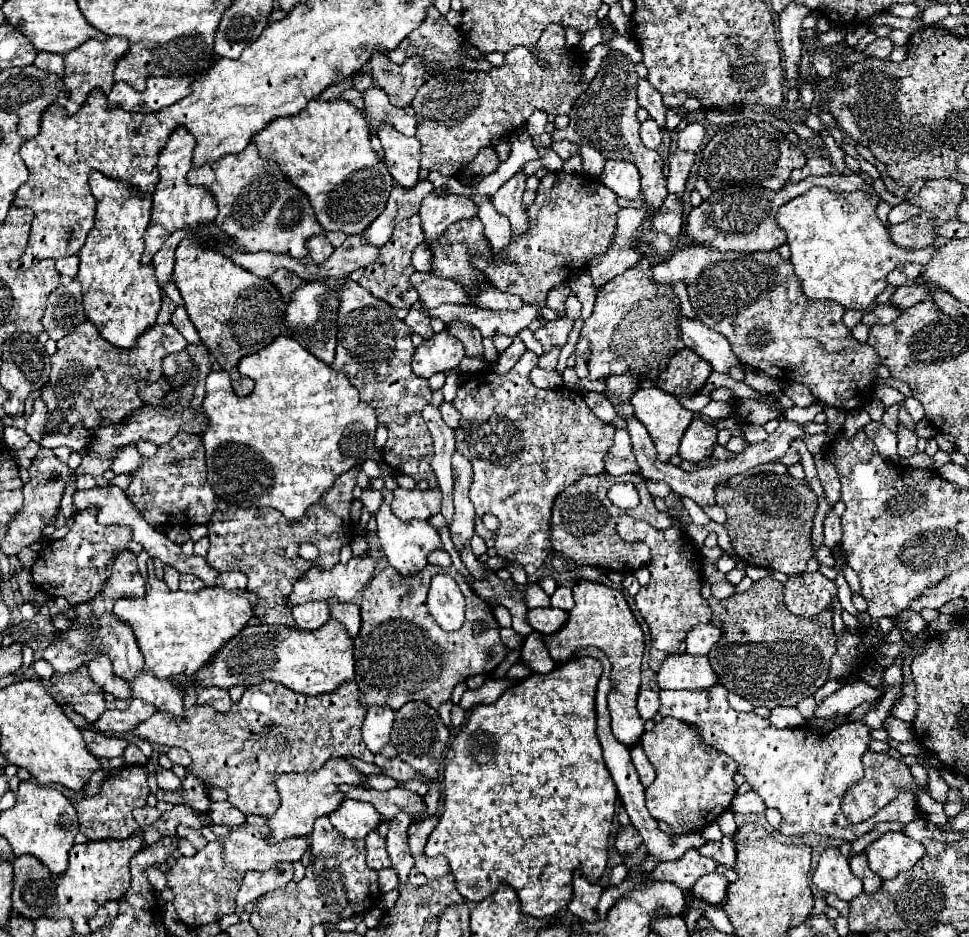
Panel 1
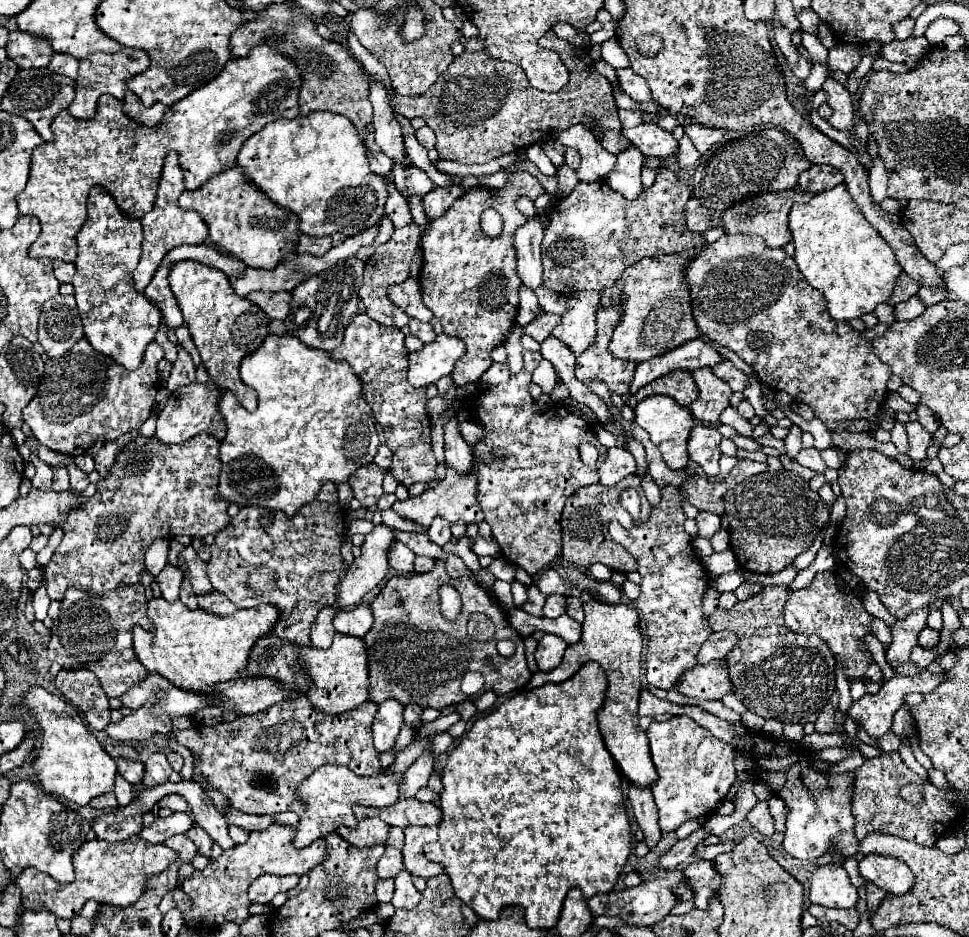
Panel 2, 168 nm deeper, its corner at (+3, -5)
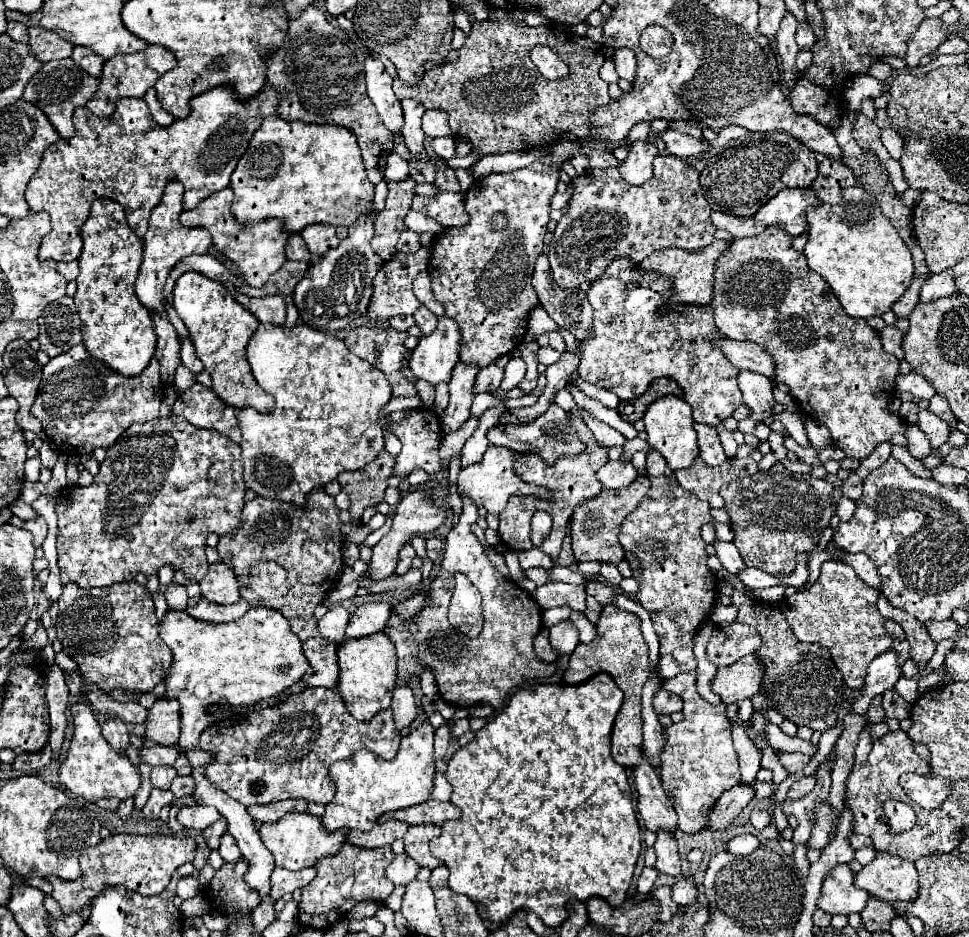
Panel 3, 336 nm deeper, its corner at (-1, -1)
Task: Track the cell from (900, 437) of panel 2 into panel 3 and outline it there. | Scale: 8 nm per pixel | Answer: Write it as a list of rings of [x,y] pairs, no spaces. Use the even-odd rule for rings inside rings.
[[[907,424],[903,434],[905,434],[905,438],[907,438],[907,448],[909,448],[909,452],[911,452],[915,458],[923,460],[925,456],[931,454],[929,440],[927,440],[927,436],[919,430],[917,424]]]

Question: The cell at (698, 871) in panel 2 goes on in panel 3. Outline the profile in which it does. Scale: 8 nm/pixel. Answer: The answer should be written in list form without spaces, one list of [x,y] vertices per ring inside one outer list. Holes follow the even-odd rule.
[[[693,876],[681,878],[679,882],[673,884],[673,900],[679,906],[687,906],[687,904],[695,904],[697,902],[697,884],[695,884]]]

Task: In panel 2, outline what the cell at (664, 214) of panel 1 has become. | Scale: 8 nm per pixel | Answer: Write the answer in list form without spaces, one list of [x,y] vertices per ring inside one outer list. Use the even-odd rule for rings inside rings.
[[[691,198],[685,206],[685,216],[687,216],[687,228],[693,232],[705,232],[713,226],[721,226],[723,228],[723,220],[719,212],[711,212],[705,206],[701,206],[701,202],[697,202],[697,198]]]

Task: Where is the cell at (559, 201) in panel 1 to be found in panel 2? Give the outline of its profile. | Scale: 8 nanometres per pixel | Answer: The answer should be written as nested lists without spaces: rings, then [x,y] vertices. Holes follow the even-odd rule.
[[[659,168],[653,186],[645,188],[645,192],[637,200],[629,200],[629,202],[627,198],[611,190],[605,180],[579,182],[569,198],[559,198],[555,210],[551,212],[551,224],[545,230],[545,238],[543,238],[545,286],[565,296],[579,290],[603,292],[605,288],[615,284],[615,280],[623,274],[627,266],[641,262],[645,256],[681,254],[689,248],[701,246],[705,242],[705,236],[701,232],[689,232],[689,228],[685,226],[685,204],[689,198],[691,198],[689,186],[675,172],[667,168]]]

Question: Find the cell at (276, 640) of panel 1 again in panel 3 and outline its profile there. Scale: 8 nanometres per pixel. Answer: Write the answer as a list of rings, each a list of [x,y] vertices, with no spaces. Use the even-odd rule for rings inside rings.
[[[383,632],[365,638],[345,638],[337,648],[337,662],[337,688],[347,706],[347,712],[355,720],[369,720],[375,712],[389,708],[391,692],[395,688],[395,646]]]

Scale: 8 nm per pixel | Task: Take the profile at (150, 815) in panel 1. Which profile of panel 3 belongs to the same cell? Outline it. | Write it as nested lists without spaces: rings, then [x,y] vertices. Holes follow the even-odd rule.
[[[183,806],[177,814],[177,822],[183,824],[187,830],[203,830],[219,818],[219,810],[211,806]]]

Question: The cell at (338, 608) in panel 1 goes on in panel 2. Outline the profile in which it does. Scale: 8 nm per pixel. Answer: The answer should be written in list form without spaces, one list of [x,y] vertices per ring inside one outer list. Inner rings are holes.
[[[357,606],[353,610],[343,610],[333,620],[333,626],[339,634],[359,636],[359,638],[363,638],[369,632],[371,624],[373,624],[373,614],[369,606]]]

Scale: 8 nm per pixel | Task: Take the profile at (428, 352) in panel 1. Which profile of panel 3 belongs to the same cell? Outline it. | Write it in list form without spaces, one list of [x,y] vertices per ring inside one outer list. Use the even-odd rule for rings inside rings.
[[[441,316],[437,328],[431,334],[423,336],[417,348],[411,352],[409,370],[433,386],[439,382],[449,382],[451,372],[459,362],[459,348],[461,332],[457,322]]]

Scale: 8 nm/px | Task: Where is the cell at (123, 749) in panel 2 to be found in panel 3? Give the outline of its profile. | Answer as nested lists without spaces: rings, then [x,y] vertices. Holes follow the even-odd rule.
[[[143,746],[139,750],[139,758],[151,766],[173,766],[179,752],[171,746]]]

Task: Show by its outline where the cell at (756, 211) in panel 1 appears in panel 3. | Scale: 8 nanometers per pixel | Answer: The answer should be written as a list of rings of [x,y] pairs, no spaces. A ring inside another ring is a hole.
[[[785,188],[775,198],[765,202],[753,220],[763,226],[783,224],[789,236],[799,236],[807,232],[805,208],[807,204],[821,204],[811,188]]]

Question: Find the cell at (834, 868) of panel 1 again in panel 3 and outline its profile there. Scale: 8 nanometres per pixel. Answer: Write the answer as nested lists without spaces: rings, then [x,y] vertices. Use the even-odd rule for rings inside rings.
[[[837,864],[823,880],[821,898],[817,906],[829,914],[861,912],[869,900],[869,894],[853,884],[853,872],[847,864]]]

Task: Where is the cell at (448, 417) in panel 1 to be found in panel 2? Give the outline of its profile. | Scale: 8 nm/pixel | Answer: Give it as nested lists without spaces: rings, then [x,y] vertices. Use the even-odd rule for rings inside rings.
[[[463,420],[461,424],[459,424],[459,430],[461,430],[461,434],[463,434],[463,438],[465,438],[465,442],[467,444],[475,444],[475,442],[479,442],[481,438],[483,438],[483,430],[481,430],[481,426],[477,426],[475,422],[469,422],[469,420]]]

